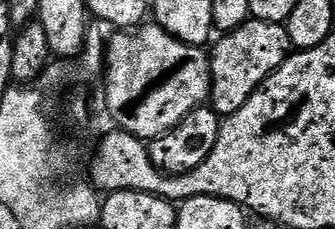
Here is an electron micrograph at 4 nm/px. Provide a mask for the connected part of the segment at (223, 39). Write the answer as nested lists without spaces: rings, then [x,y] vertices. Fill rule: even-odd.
[[[248,20],[239,29],[219,36],[210,54],[209,104],[223,118],[231,117],[285,63],[292,52],[285,24],[277,21]]]

